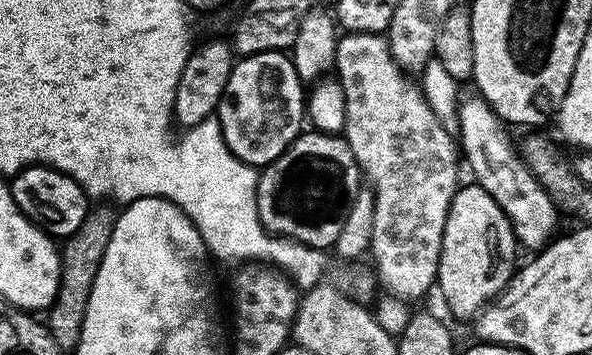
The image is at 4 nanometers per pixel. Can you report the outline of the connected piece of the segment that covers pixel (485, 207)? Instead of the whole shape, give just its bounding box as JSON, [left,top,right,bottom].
[436,182,518,321]

